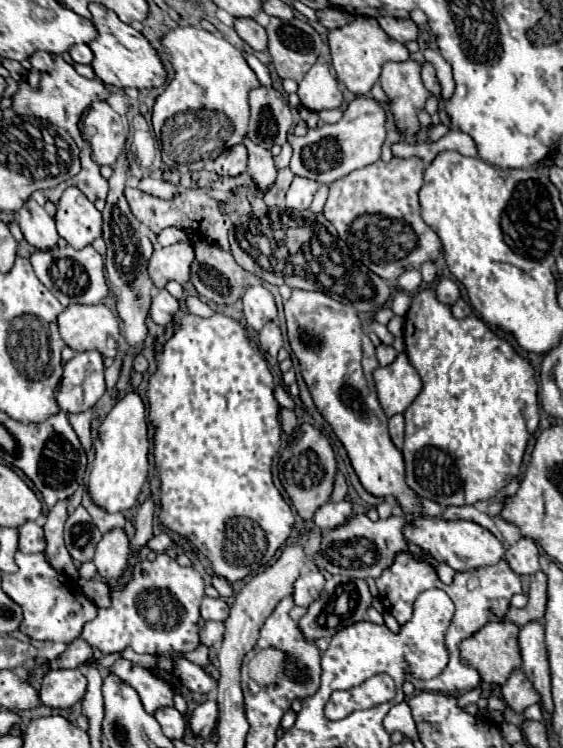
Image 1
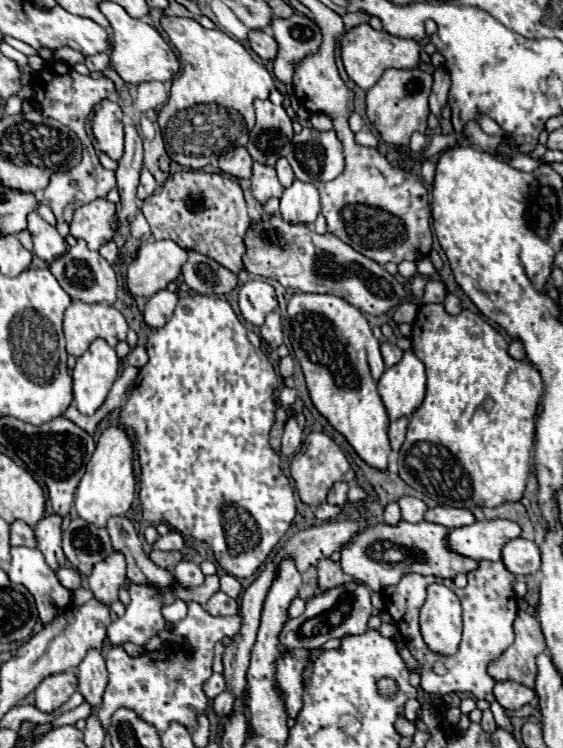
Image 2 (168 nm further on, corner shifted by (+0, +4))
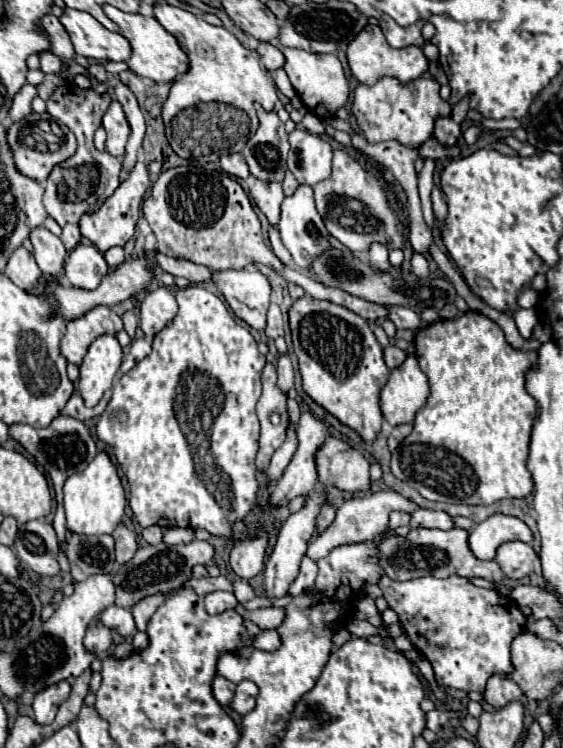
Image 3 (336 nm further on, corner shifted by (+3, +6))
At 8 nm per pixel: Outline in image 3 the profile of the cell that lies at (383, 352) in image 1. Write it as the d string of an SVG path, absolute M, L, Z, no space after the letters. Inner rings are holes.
M388 346L388 348L384 348L384 360L386 360L386 366L392 370L392 368L396 368L396 366L400 366L402 362L404 362L404 358L406 358L406 352L404 350L400 350L398 346Z

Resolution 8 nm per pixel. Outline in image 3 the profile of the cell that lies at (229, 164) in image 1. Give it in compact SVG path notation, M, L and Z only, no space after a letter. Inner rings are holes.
M224 154L224 156L220 156L220 162L222 162L222 170L228 172L230 176L248 178L248 174L250 174L242 154Z

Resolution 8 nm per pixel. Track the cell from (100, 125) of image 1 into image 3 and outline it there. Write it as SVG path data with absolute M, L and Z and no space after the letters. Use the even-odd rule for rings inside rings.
M112 100L112 104L108 106L102 124L108 132L108 140L106 140L106 150L112 156L124 156L124 146L128 142L128 134L130 134L130 126L128 120L124 116L124 110L120 106L118 100Z

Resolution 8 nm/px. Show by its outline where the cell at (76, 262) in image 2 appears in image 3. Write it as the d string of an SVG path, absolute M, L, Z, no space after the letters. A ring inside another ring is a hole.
M80 244L70 252L64 272L72 286L94 290L100 284L100 280L108 274L108 264L96 248Z

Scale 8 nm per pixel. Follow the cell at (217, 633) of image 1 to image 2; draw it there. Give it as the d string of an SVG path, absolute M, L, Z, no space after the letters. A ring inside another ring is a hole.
M191 602L187 618L173 624L173 632L183 636L191 644L191 652L147 652L143 656L127 656L123 646L113 646L107 654L107 672L109 684L105 688L105 696L101 708L97 712L103 726L109 726L111 714L127 706L135 710L145 722L153 724L157 730L165 730L171 720L181 722L191 728L197 726L197 714L207 710L207 698L201 690L201 684L211 676L213 664L213 646L217 640L225 636L235 636L241 628L241 618L235 616L211 616L199 604Z

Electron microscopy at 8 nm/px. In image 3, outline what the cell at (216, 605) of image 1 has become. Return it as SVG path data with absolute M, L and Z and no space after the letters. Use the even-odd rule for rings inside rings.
M212 592L204 596L204 606L208 614L220 614L224 610L230 610L238 604L236 596L230 592Z

